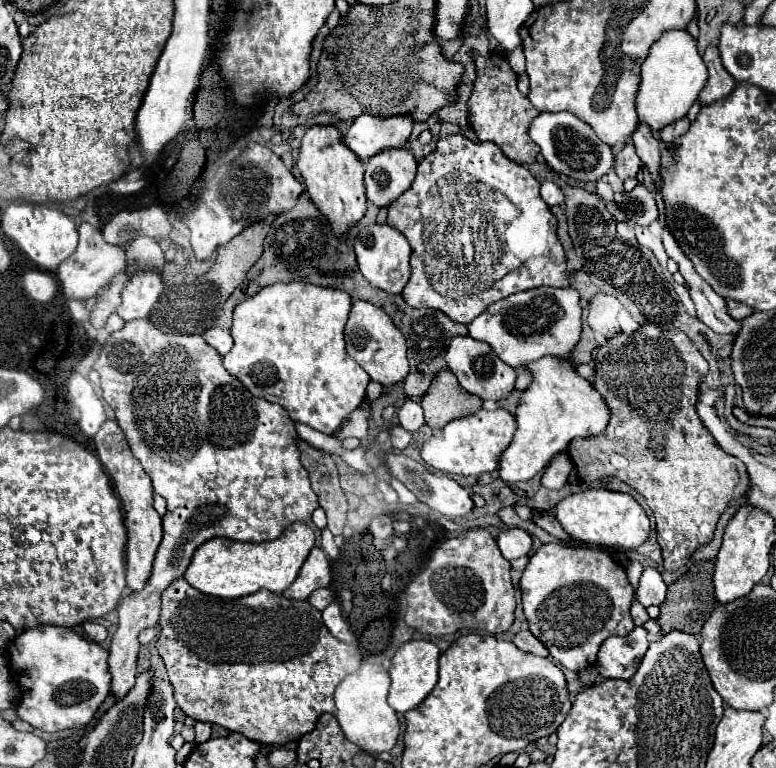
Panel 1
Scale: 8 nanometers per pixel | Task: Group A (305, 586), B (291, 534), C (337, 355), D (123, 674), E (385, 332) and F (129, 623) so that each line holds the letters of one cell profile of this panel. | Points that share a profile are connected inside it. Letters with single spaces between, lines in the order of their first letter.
A
B
C
D F
E

